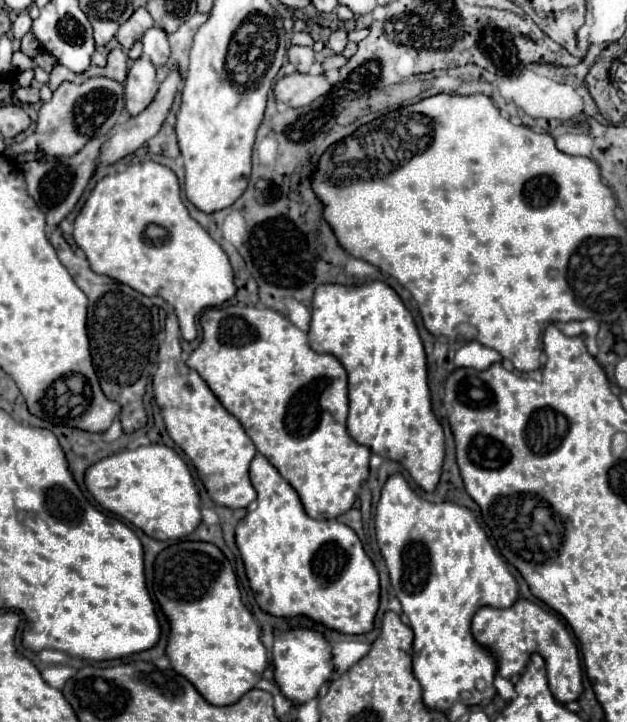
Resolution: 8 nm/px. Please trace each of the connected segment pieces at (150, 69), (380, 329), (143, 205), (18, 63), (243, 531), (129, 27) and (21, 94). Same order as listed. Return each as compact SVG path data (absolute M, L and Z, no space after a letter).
M140 56L128 70L128 78L124 84L124 98L126 110L130 116L140 114L156 96L158 82L156 82L156 68L148 58Z
M366 282L352 288L338 286L338 284L318 286L311 304L308 340L314 352L332 354L342 362L344 370L348 372L350 436L358 444L368 446L374 454L386 460L400 462L422 490L434 492L444 462L444 434L430 404L430 392L426 384L424 346L418 336L412 314L406 310L400 296L384 282Z
M138 162L128 166L120 174L104 176L102 180L98 180L74 220L72 238L84 250L96 274L106 274L144 296L162 296L170 306L174 306L184 340L196 338L196 316L202 310L210 306L220 306L236 294L234 274L226 252L194 218L190 218L186 206L180 200L180 186L176 174L158 162Z
M14 52L14 60L12 60L12 72L18 74L22 70L32 70L34 68L34 60L28 58L26 54L22 52Z
M256 454L256 458L252 460L250 464L250 480L252 480L252 486L254 490L258 492L258 498L256 498L256 508L250 510L236 526L236 546L240 550L240 556L242 556L242 562L244 562L244 570L246 570L246 578L248 578L248 584L254 592L254 598L256 598L256 604L262 608L262 612L266 614L272 614L272 616L278 616L278 618L294 618L294 616L306 616L310 618L312 622L318 622L330 630L336 630L340 634L364 634L364 632L370 632L372 626L374 626L374 616L376 616L376 610L378 610L378 600L380 600L380 584L378 584L378 572L372 564L372 560L366 556L364 548L362 548L362 542L358 540L356 532L338 522L338 520L312 520L304 508L302 508L302 502L296 494L296 490L278 474L278 470L262 456L262 454Z
M136 8L134 14L118 28L116 40L120 42L120 46L124 46L124 50L130 50L132 44L136 40L140 40L144 36L144 32L152 26L154 26L154 20L148 14L148 10L146 8Z
M36 86L18 88L14 92L14 100L18 100L20 104L38 104L40 102L40 90Z

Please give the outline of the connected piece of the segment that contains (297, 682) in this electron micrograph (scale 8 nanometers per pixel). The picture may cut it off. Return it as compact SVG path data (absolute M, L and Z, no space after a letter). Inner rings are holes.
M294 628L290 632L276 632L274 648L272 648L272 664L274 664L274 680L280 692L292 704L306 704L316 698L320 686L328 682L334 674L330 646L326 644L324 636L314 630Z

